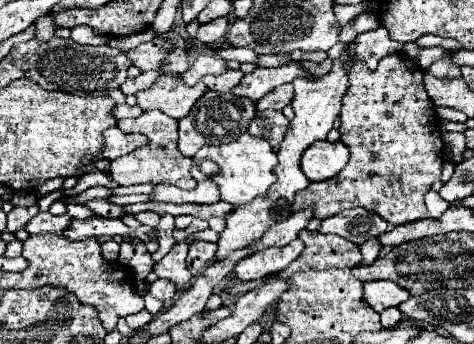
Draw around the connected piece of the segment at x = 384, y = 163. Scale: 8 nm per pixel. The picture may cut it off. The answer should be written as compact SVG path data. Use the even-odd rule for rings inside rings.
M391 54L379 62L375 72L367 70L363 62L357 62L349 70L349 88L341 102L341 142L349 146L351 158L347 166L331 180L325 182L309 182L309 186L297 192L291 208L303 210L313 208L315 218L329 218L343 210L351 210L363 206L371 212L377 212L389 224L407 224L421 218L427 218L427 208L423 196L431 190L433 182L441 178L443 166L443 142L441 130L435 126L435 106L429 100L423 84L423 70L417 62L407 58L405 54Z

